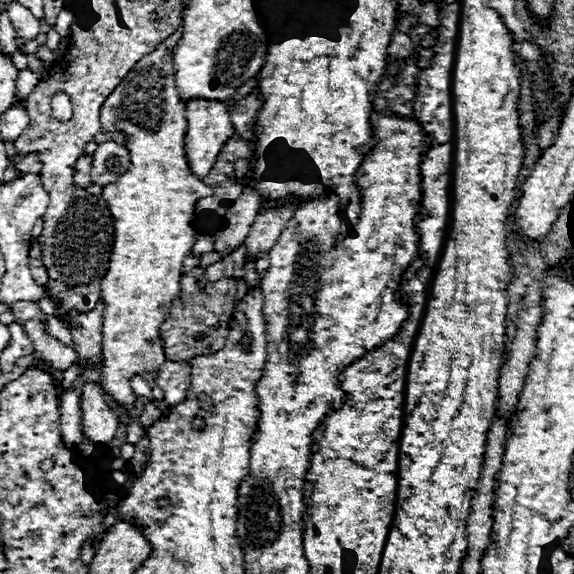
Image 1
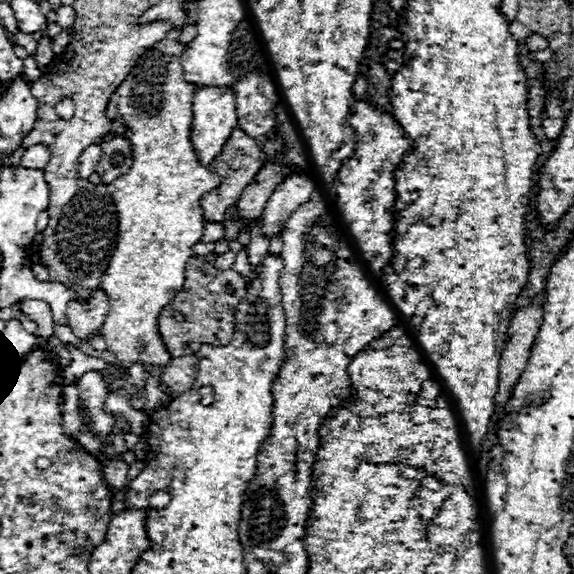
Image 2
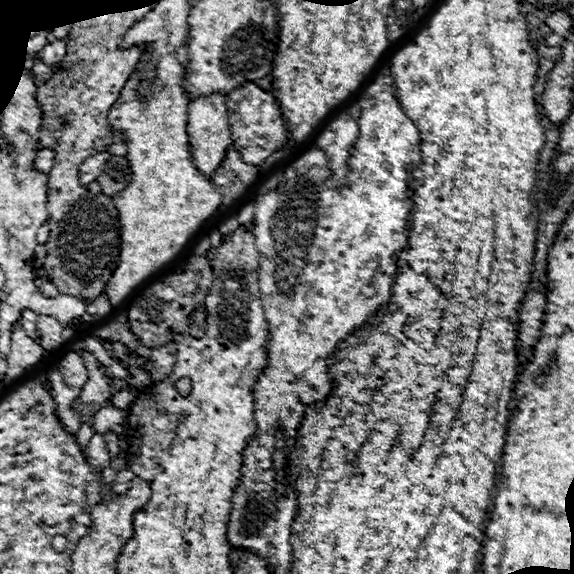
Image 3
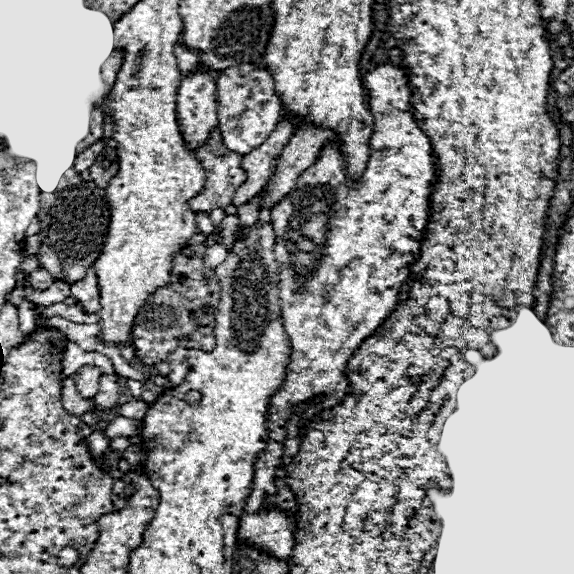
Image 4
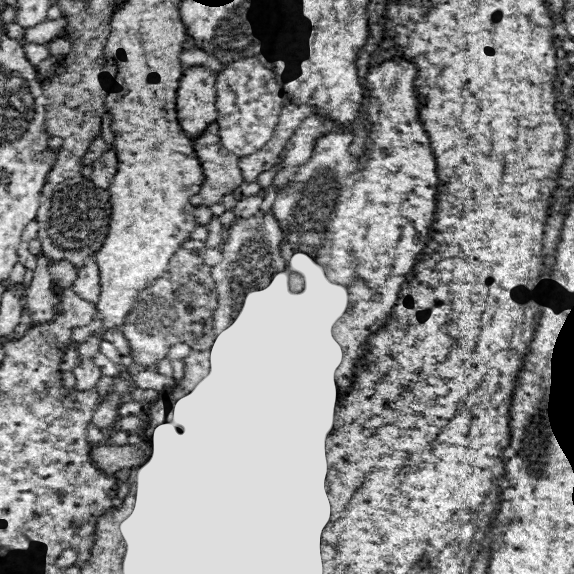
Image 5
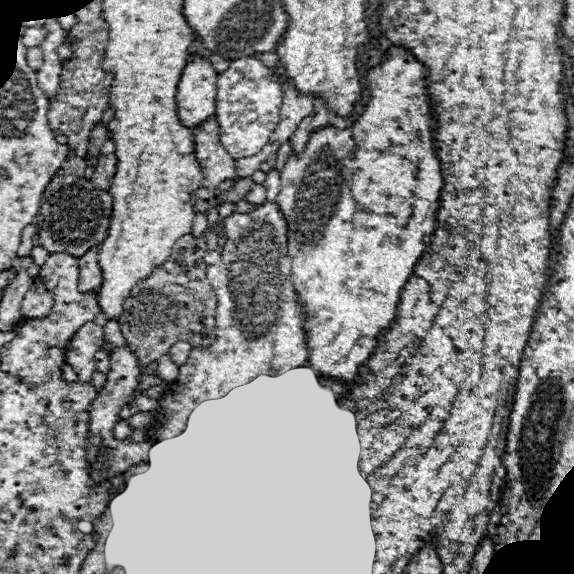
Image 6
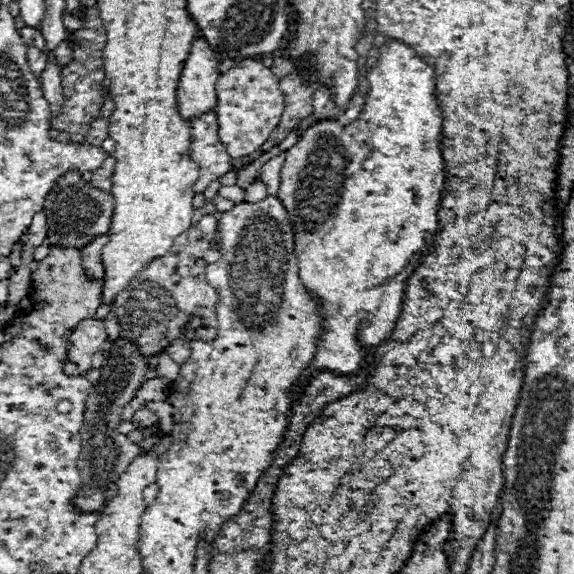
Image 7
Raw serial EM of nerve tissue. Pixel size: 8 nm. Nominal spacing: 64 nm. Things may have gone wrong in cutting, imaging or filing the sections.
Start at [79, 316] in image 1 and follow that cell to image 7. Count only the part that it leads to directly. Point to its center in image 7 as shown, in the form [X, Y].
[92, 255]

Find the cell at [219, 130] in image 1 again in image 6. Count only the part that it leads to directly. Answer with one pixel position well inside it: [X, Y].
[196, 93]

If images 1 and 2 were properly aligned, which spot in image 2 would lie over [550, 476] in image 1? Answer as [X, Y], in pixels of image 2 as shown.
[541, 485]

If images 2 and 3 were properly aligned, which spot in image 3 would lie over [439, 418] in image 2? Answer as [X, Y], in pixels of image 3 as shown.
[415, 420]

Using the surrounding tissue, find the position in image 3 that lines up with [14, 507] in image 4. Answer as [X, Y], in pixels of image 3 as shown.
[1, 493]

